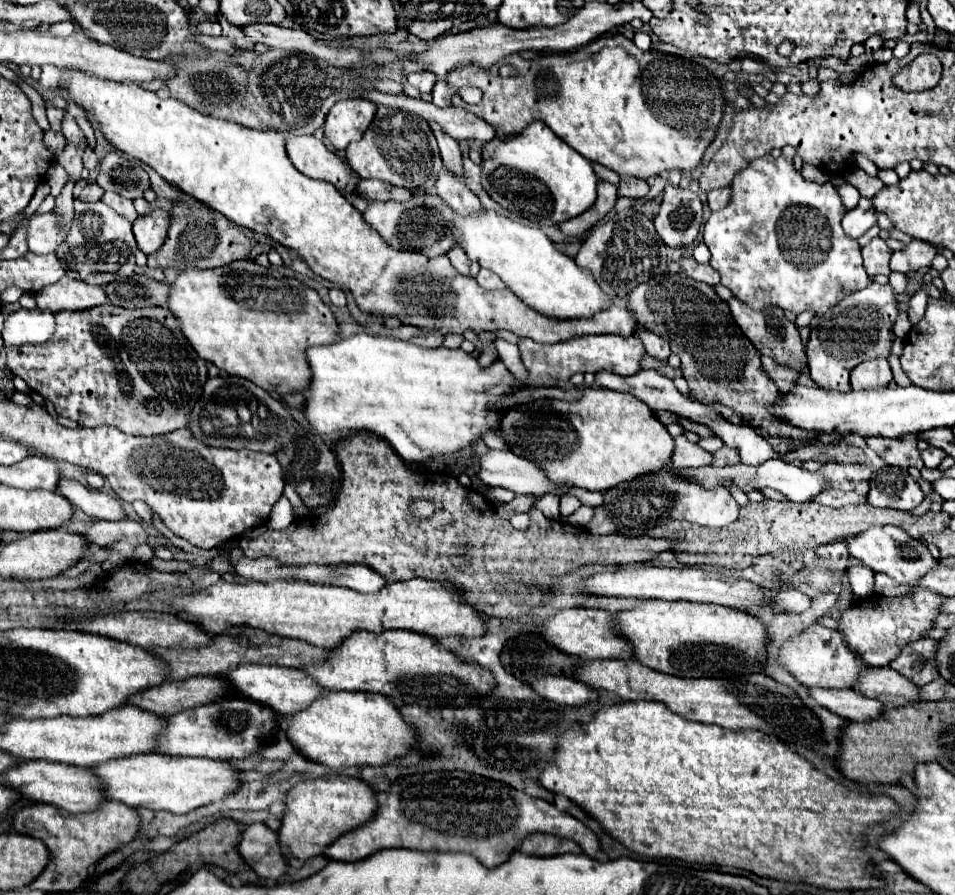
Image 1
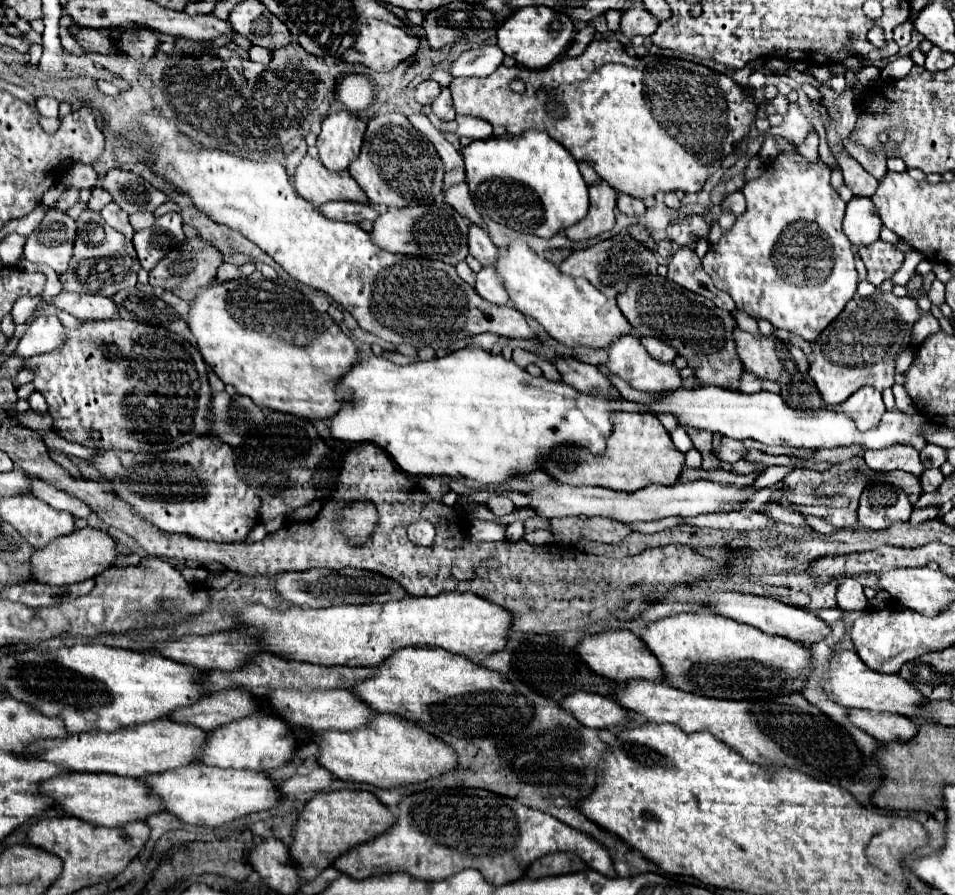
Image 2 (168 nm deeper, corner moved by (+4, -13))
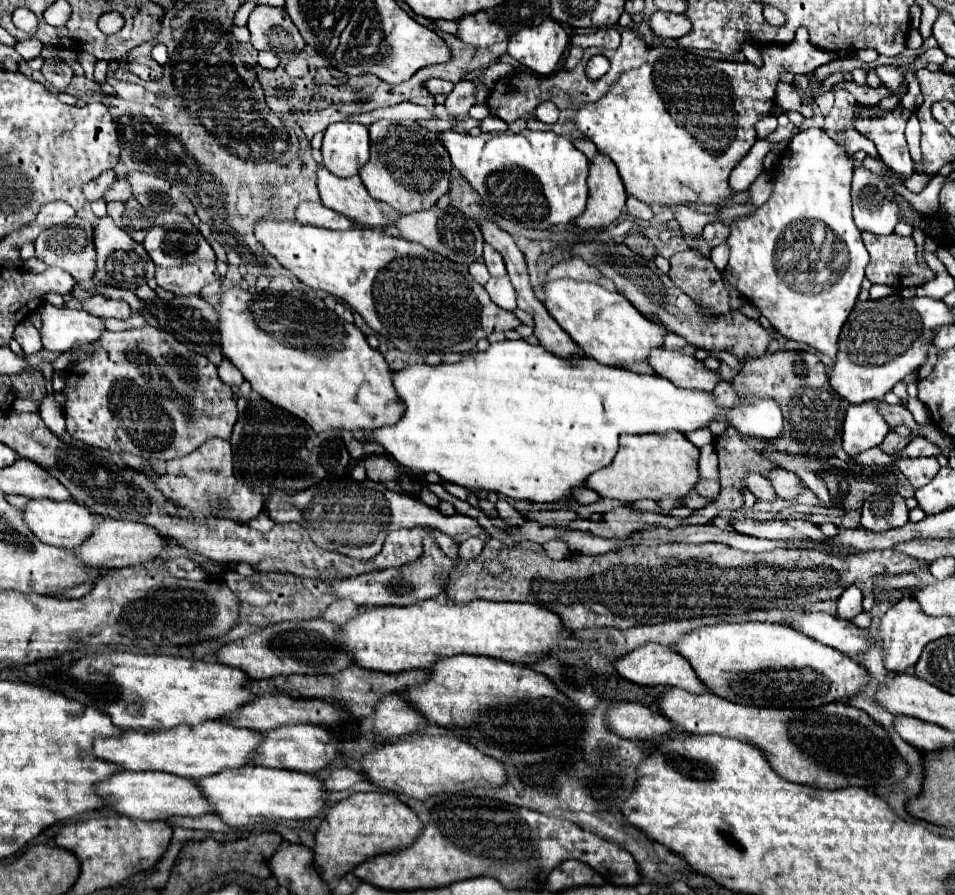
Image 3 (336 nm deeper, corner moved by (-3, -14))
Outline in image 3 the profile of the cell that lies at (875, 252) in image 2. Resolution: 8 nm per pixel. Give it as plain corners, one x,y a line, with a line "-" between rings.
863,233
863,243
871,255
871,261
867,265
867,279
871,283
883,283
883,285
905,285
905,287
919,287
935,279
935,273
917,261
917,245
913,237
901,237
897,233
891,235
873,235
873,233

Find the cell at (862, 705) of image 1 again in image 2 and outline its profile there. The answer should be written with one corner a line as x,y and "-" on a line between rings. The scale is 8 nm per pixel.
852,708
848,712
848,718
854,726
860,726
860,730
870,734
878,742
906,740
918,732
918,726
914,722
908,722
908,718
904,718
900,714

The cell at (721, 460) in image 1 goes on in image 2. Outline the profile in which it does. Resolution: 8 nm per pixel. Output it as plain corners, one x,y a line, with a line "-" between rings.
738,460
736,464
732,464
732,472
736,472
736,474
750,474
750,472
756,472
762,468
764,468
762,464
752,464
752,462
744,462
744,460

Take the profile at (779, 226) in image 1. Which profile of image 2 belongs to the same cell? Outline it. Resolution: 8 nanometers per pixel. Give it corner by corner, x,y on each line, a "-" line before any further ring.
796,152
778,154
756,180
746,182
742,192
748,204
746,212
710,246
708,254
702,258
702,266
714,286
732,296
738,310
814,342
852,300
858,286
852,244
842,232
846,202
830,186
830,168
822,162
808,164

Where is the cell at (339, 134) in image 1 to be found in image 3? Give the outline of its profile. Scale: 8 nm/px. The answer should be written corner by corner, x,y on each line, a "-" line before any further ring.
333,123
323,137
323,167
337,177
353,177
369,159
369,131
359,123

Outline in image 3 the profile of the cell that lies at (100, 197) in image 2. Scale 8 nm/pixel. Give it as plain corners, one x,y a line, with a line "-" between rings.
117,179
105,193
105,201
127,201
133,197
133,191
125,179

